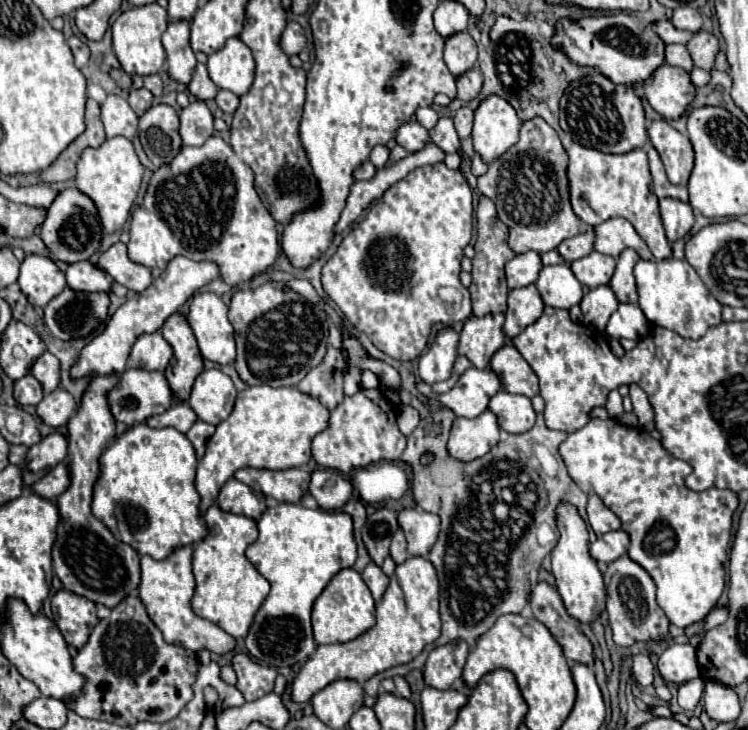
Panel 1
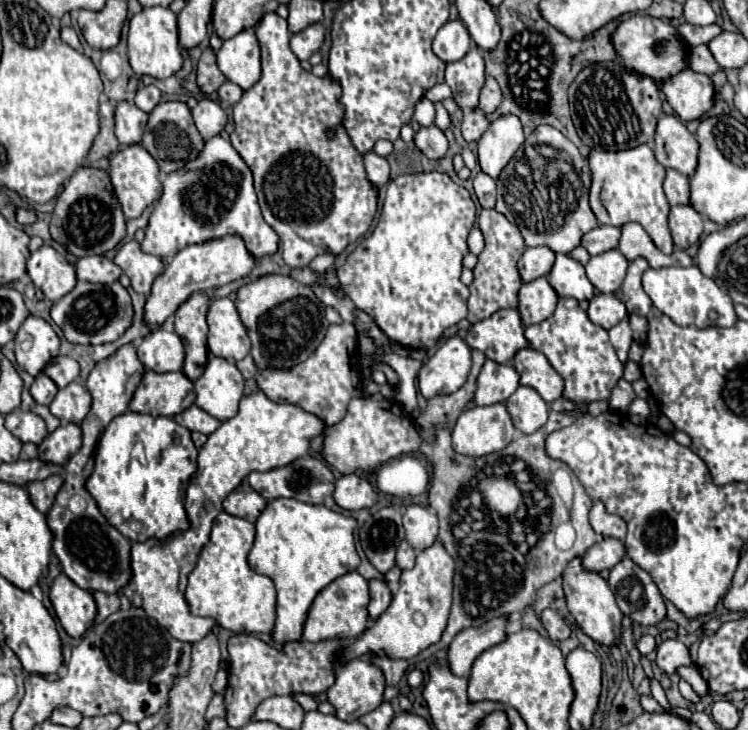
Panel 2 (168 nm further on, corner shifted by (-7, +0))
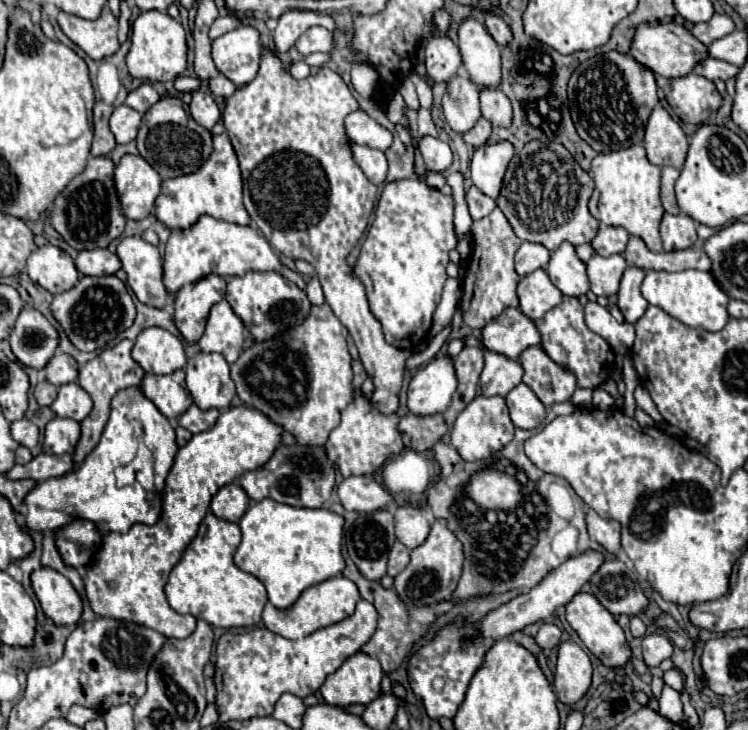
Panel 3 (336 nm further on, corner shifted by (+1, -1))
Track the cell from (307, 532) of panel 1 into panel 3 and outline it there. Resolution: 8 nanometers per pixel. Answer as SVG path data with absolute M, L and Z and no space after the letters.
M265 498L261 502L251 502L239 528L243 532L243 540L233 560L241 570L263 582L269 602L277 608L289 608L303 590L341 574L345 568L345 560L341 556L343 516L331 510L293 508Z

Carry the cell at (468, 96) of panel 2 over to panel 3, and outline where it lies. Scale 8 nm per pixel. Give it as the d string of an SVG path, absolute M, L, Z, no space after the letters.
M459 72L447 82L447 92L443 96L443 112L447 124L457 134L469 132L481 118L479 88L469 80L465 72Z

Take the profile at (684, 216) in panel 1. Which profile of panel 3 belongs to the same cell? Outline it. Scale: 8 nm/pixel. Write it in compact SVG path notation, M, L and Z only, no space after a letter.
M665 214L661 220L661 240L665 252L693 246L697 240L693 218L689 218L687 214Z

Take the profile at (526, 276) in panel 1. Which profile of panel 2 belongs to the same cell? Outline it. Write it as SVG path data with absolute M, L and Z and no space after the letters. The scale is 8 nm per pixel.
M527 247L523 257L519 259L519 275L525 283L545 277L555 261L555 253L549 247Z

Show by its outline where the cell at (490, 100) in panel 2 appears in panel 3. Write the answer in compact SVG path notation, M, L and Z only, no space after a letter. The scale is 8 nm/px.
M483 88L481 90L481 114L493 126L509 128L511 126L511 120L513 120L511 100L501 90Z

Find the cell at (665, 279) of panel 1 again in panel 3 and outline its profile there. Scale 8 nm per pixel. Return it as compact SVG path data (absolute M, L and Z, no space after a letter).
M649 270L645 274L641 292L645 300L653 306L663 308L669 316L677 318L679 322L691 326L691 328L703 328L707 332L721 330L727 320L727 304L729 296L721 290L721 286L715 282L711 272L699 272L699 270L683 270L683 272L657 272Z

